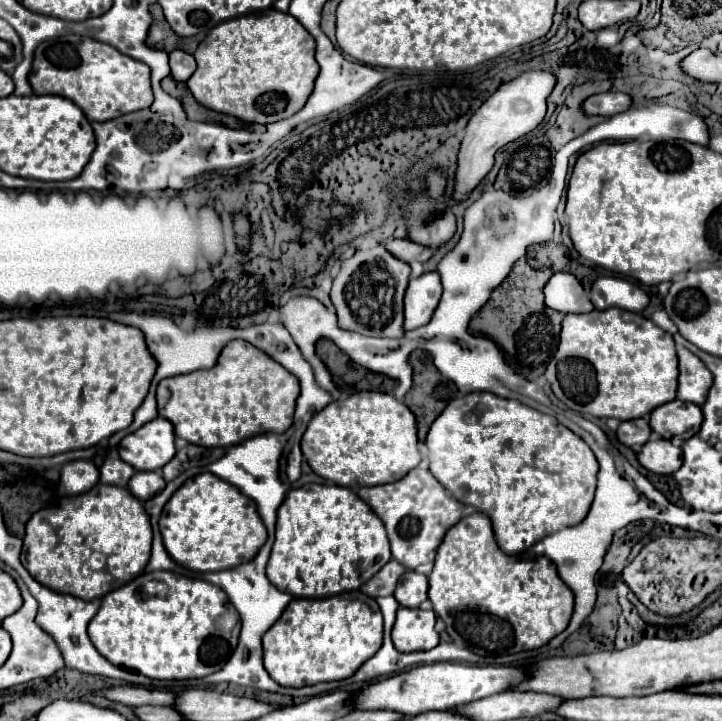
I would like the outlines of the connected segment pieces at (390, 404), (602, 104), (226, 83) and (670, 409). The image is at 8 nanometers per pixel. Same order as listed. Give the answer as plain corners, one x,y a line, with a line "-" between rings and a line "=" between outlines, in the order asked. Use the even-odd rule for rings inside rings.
356,392
346,398
330,402
322,412
314,414
302,436
300,448
306,462
310,460
310,468
318,476
334,482
336,486
358,490
362,486
380,486
406,476
406,472
420,464
420,452
416,444
416,420
406,404
398,402
394,396
384,392
=
614,92
590,96
582,104
586,114
590,114
590,116
600,114
600,116
606,116
606,118
620,114
620,112
626,112
630,106
632,106
632,98
628,94
614,94
=
274,8
226,20
198,44
196,72
186,82
194,98
216,112
246,122
270,124
296,114
308,100
318,76
314,38
290,14
=
672,400
650,414
650,426
662,438
692,438
702,424
702,408
690,402

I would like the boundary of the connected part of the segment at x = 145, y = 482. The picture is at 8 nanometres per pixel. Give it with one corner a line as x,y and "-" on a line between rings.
136,472
128,484
130,492
134,496
138,496
140,502
150,500
154,494
164,490
164,486
166,486
166,482
164,482
162,474
158,474
158,472

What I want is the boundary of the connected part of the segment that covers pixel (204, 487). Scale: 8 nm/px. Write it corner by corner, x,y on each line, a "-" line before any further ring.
210,472
186,480
174,492
162,510
160,534
170,556
174,556
182,568
192,572
234,568
252,560
266,542
266,526
254,500

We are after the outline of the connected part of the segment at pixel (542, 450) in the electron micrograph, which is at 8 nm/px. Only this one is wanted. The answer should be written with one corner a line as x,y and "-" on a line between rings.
472,392
464,398
450,400
432,422
424,444
428,448
432,476
458,502
474,506
490,518
496,542
508,554
522,552
552,532
580,524
590,510
598,474
598,462
592,450
554,416
542,414
518,400
506,400
492,392

